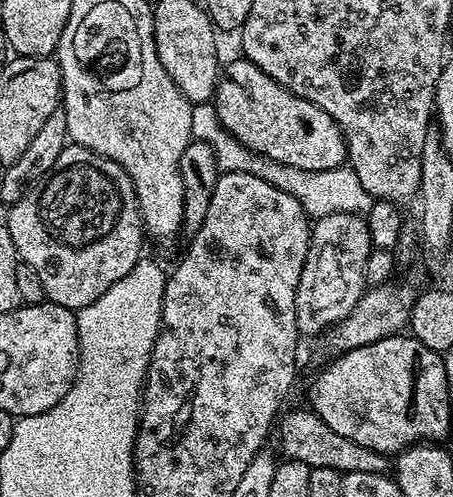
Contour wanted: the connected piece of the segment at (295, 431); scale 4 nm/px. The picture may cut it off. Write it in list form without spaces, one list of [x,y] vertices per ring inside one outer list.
[[[312,409],[293,410],[289,415],[286,413],[280,419],[279,430],[281,426],[281,450],[286,459],[290,462],[302,462],[311,468],[318,466],[319,468],[335,468],[340,474],[353,474],[357,470],[359,472],[371,472],[372,474],[385,474],[390,469],[391,462],[386,455],[375,452],[371,448],[363,448],[363,444],[355,444],[355,440],[347,440],[347,436],[339,436],[339,432],[334,432],[330,425],[323,424],[323,420],[318,414],[314,414]]]

